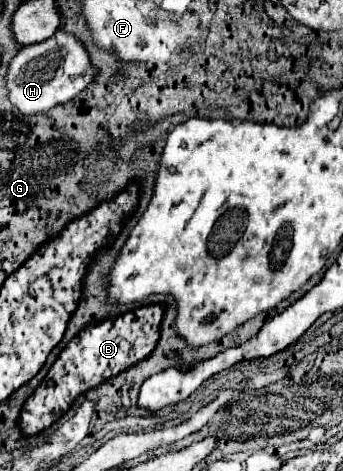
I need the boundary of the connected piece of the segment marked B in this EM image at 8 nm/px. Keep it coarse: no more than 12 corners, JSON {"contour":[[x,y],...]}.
{"contour":[[162,307],[80,331],[52,381],[26,399],[18,429],[42,433],[78,395],[148,357]]}

